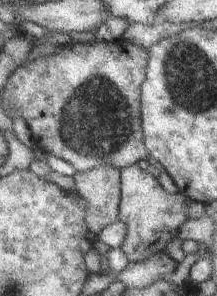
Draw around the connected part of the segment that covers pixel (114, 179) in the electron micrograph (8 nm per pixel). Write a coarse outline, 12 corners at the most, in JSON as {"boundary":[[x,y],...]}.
{"boundary":[[120,169],[74,173],[91,234],[117,220]]}

